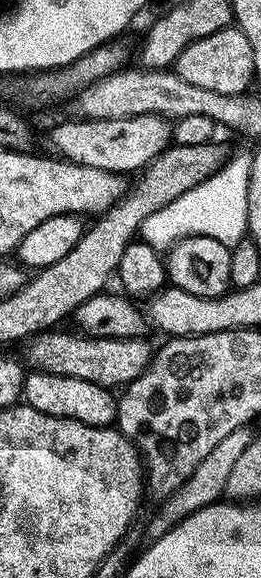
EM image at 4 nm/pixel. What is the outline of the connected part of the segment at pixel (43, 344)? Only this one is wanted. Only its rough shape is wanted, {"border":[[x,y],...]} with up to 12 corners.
{"border":[[63,329],[25,340],[27,368],[124,389],[145,373],[141,339]]}

